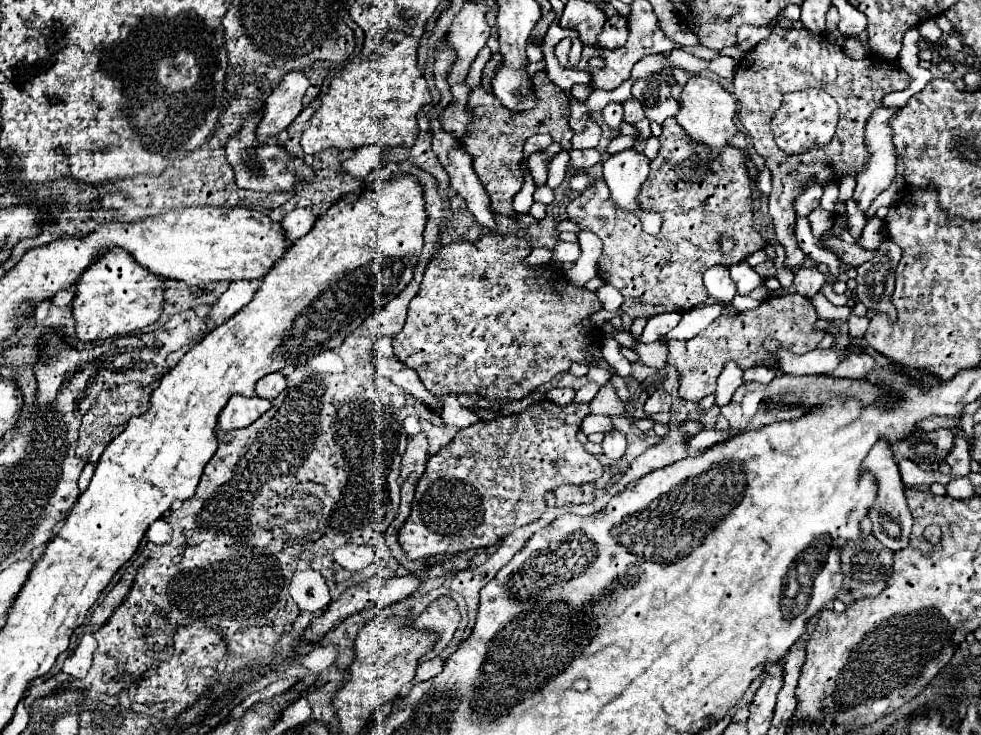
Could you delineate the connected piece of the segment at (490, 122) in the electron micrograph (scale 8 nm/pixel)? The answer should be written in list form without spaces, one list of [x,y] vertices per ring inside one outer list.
[[[537,72],[532,82],[535,85],[539,107],[531,111],[521,111],[515,115],[513,111],[507,111],[495,99],[489,95],[483,87],[471,91],[471,107],[475,111],[475,119],[471,121],[467,135],[463,137],[463,149],[473,157],[475,173],[479,175],[487,195],[491,197],[491,205],[501,215],[513,215],[511,199],[513,195],[523,187],[523,175],[521,175],[521,159],[523,159],[523,143],[535,135],[535,133],[549,133],[557,143],[561,143],[563,149],[571,149],[571,137],[573,131],[569,127],[569,111],[561,111],[563,105],[569,103],[569,97],[559,89],[546,72]]]

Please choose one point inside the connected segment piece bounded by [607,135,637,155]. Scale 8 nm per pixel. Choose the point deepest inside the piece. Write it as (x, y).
(618, 144)

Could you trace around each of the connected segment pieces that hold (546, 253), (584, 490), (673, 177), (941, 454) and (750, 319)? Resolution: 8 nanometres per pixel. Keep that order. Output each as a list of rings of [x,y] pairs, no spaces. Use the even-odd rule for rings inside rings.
[[[535,247],[525,259],[523,259],[523,263],[525,265],[545,265],[549,259],[553,257],[553,253],[549,251],[549,249],[545,249],[545,247]]]
[[[563,485],[551,491],[551,495],[547,497],[547,505],[561,507],[561,505],[573,505],[573,503],[587,503],[593,499],[593,491],[595,491],[593,485],[583,485],[583,487]]]
[[[669,117],[661,125],[659,141],[659,155],[651,161],[647,183],[643,183],[643,191],[639,195],[641,209],[659,213],[663,219],[661,231],[657,235],[647,235],[641,227],[639,217],[635,215],[623,215],[619,211],[613,211],[613,215],[597,215],[597,211],[589,211],[589,187],[567,207],[567,215],[571,221],[583,227],[591,227],[591,231],[595,231],[595,235],[601,237],[603,255],[599,259],[599,277],[621,291],[621,295],[625,297],[621,309],[631,319],[649,319],[653,315],[669,311],[683,313],[705,303],[707,289],[703,285],[703,271],[707,271],[707,267],[713,267],[717,263],[729,267],[733,263],[739,263],[741,259],[747,259],[753,251],[765,247],[763,235],[753,231],[753,183],[749,183],[749,175],[743,167],[745,155],[735,147],[727,147],[727,151],[723,151],[723,157],[707,159],[707,151],[703,151],[703,147],[695,147],[695,143],[687,139],[687,133],[679,127],[675,117]],[[721,233],[737,239],[737,247],[729,255],[723,255],[717,249],[717,237]]]
[[[939,429],[939,431],[915,431],[909,439],[901,441],[897,445],[897,453],[903,457],[915,461],[915,463],[941,463],[955,447],[955,435],[949,429]]]
[[[787,293],[787,295],[767,297],[765,301],[759,303],[759,307],[741,311],[733,317],[719,315],[703,333],[695,335],[689,341],[671,339],[667,343],[669,347],[667,363],[679,371],[679,397],[697,403],[705,395],[711,395],[715,391],[717,377],[721,375],[721,371],[729,361],[735,361],[741,367],[741,371],[747,371],[757,365],[777,369],[777,359],[771,353],[767,353],[763,347],[763,341],[767,337],[777,339],[779,347],[789,349],[797,355],[817,349],[817,345],[825,337],[825,331],[817,329],[817,321],[819,317],[811,299],[799,293]]]

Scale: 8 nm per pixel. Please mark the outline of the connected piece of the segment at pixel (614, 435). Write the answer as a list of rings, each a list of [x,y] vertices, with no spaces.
[[[609,431],[605,433],[605,439],[603,439],[603,453],[609,459],[619,459],[625,453],[625,445],[627,445],[625,435],[621,431]]]

